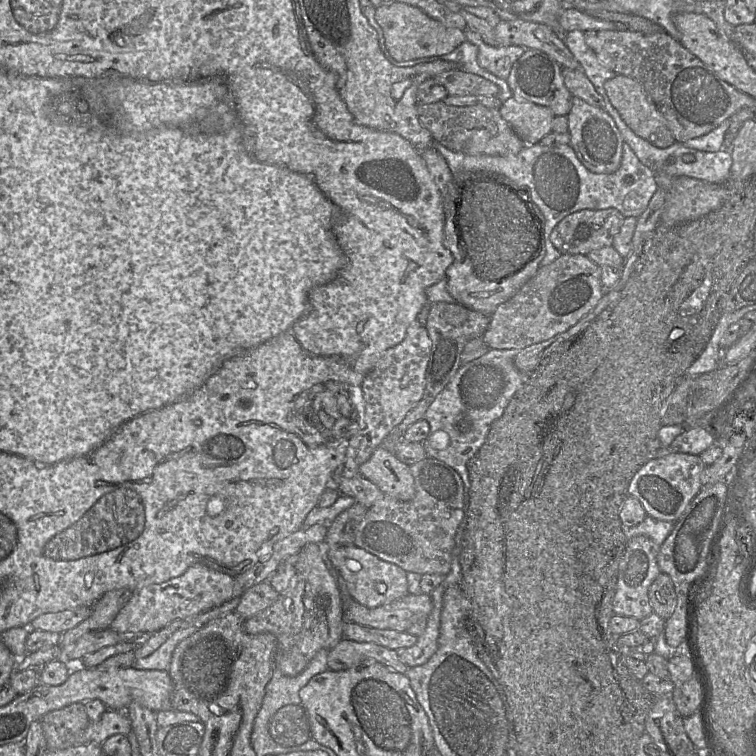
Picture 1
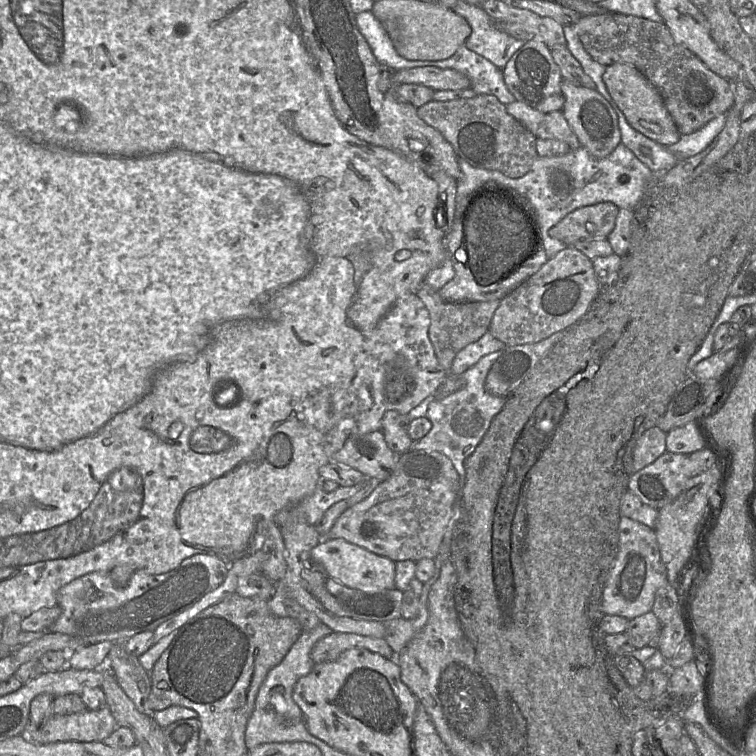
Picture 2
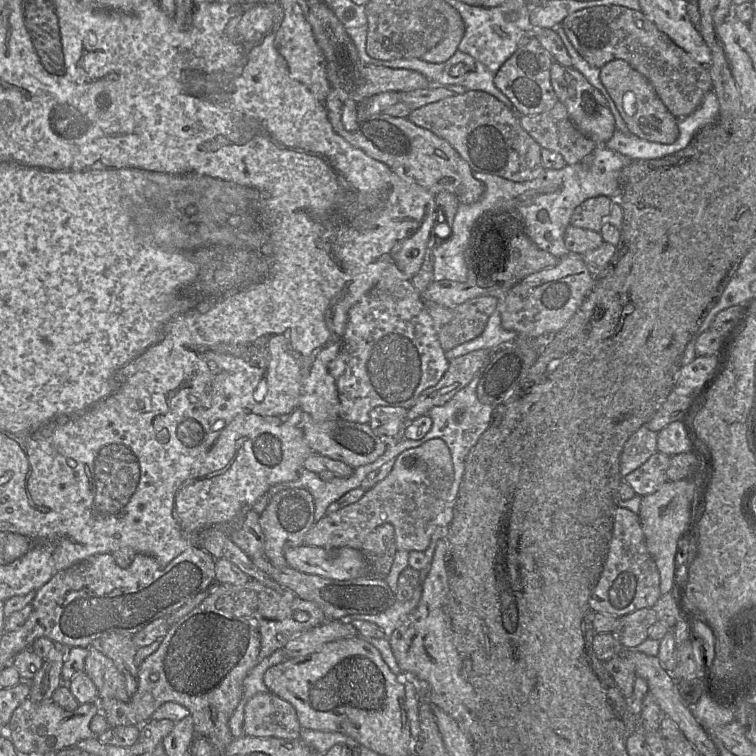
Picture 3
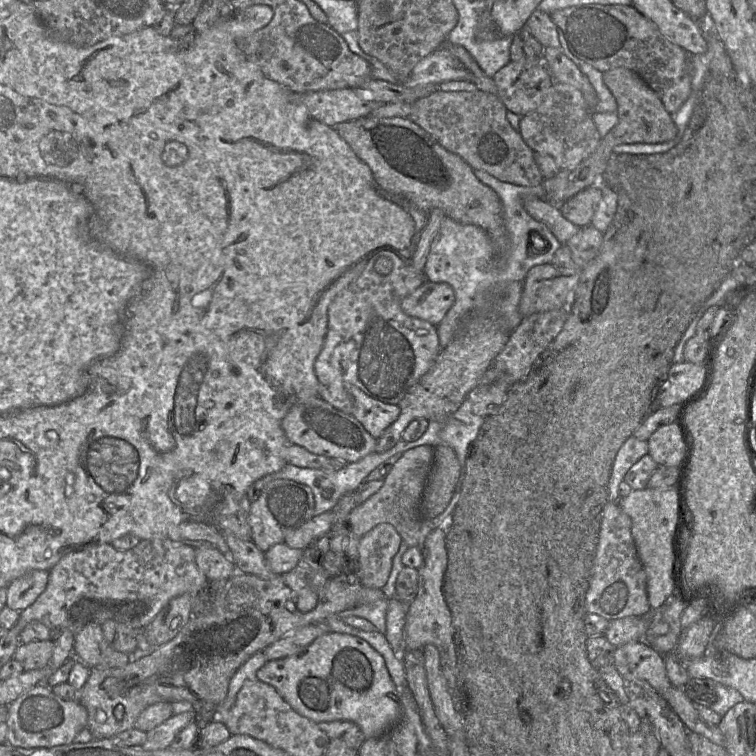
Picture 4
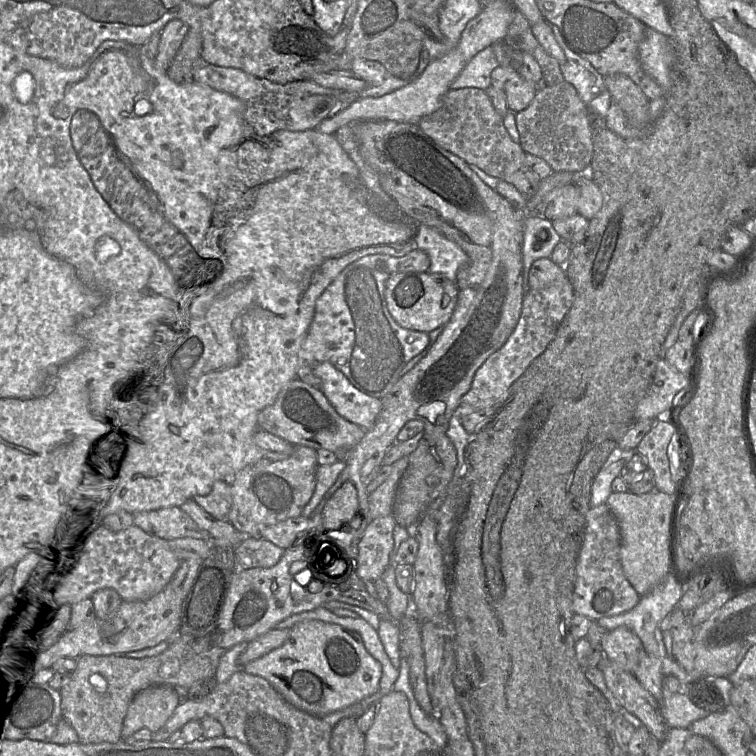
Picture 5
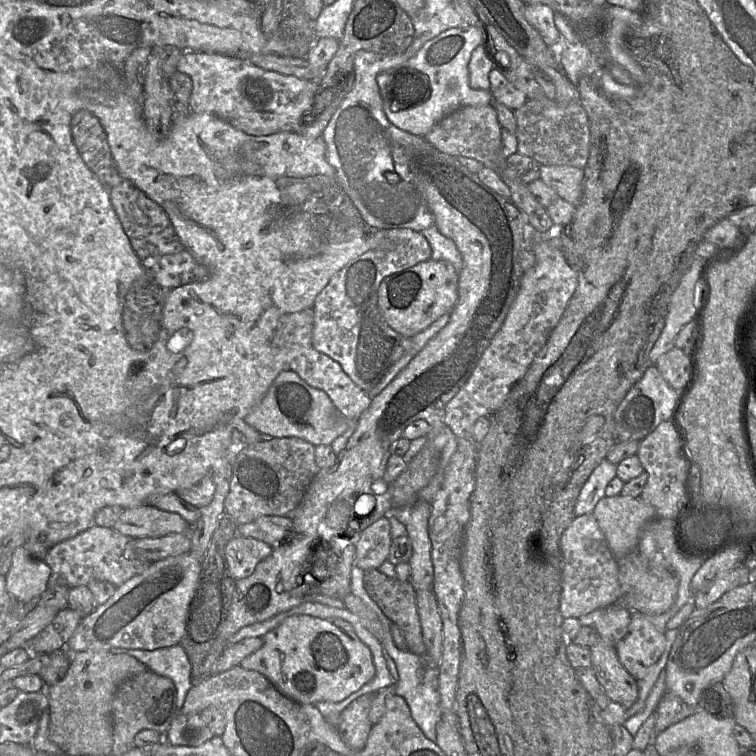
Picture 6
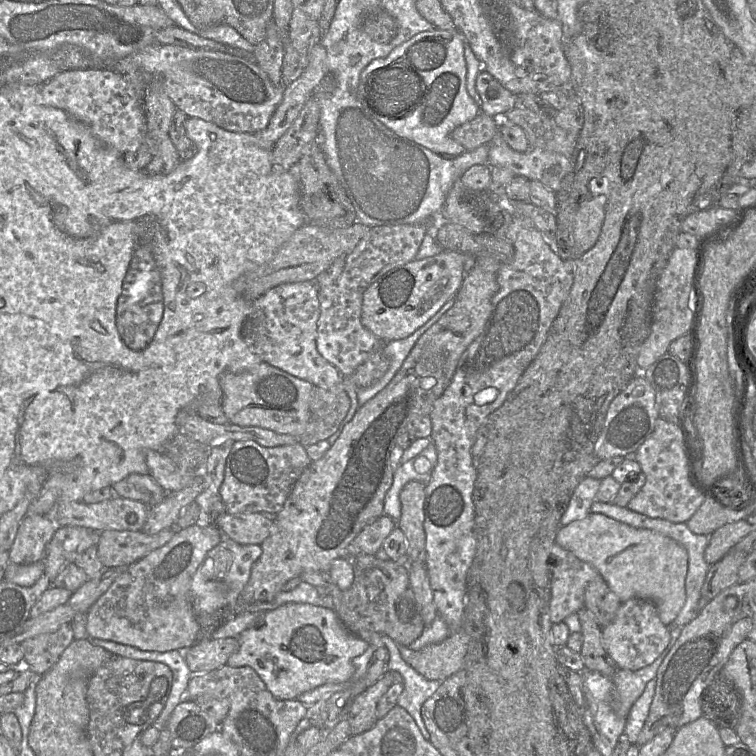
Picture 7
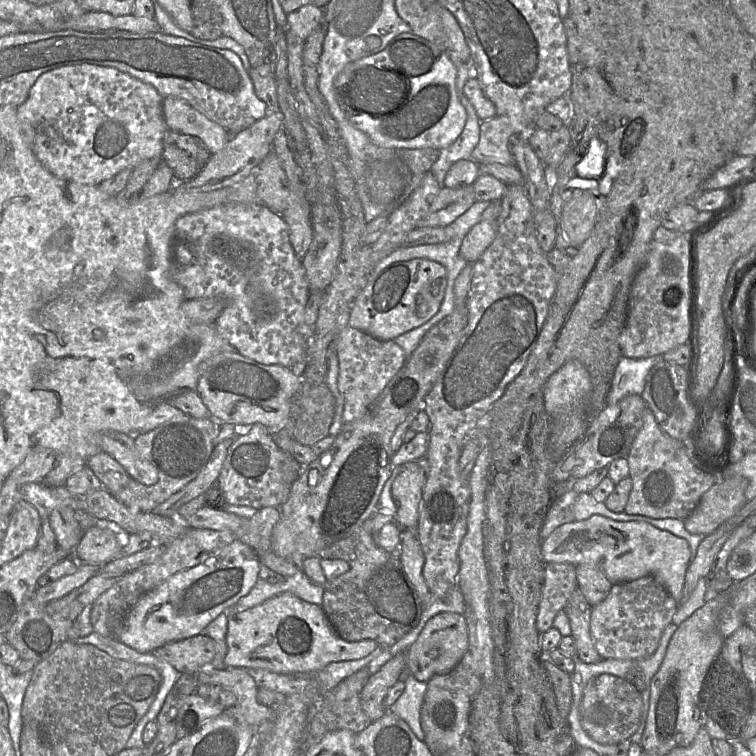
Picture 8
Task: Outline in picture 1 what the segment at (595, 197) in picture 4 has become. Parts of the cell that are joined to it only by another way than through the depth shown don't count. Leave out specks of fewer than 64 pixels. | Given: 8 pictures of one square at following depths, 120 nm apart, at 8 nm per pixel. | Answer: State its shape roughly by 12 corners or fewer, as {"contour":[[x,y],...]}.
{"contour":[[584,209],[550,234],[561,254],[612,246],[625,217]]}

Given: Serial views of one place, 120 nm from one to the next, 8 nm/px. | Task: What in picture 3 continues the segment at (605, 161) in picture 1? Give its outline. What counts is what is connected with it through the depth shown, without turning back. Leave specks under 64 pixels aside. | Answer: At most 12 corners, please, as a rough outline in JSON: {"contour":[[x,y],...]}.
{"contour":[[573,67],[551,84],[575,126],[598,145],[616,130],[602,94]]}

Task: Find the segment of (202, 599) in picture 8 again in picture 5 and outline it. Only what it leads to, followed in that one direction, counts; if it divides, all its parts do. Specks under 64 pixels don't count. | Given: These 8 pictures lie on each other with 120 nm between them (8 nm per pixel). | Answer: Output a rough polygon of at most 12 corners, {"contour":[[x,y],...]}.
{"contour":[[243,535],[234,555],[238,570],[270,568],[285,550]]}

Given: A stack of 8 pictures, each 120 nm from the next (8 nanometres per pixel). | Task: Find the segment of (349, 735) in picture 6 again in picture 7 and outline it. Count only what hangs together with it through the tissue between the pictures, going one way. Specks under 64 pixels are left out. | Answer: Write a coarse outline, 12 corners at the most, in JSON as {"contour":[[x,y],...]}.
{"contour":[[387,671],[355,698],[347,714],[352,736],[378,721],[378,701],[393,683]]}

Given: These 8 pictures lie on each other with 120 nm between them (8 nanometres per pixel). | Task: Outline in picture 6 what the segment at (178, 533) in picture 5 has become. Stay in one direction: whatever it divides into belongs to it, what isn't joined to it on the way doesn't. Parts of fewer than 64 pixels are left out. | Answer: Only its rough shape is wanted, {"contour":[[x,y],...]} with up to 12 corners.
{"contour":[[143,504],[124,509],[113,529],[136,539],[189,535],[177,513]]}

